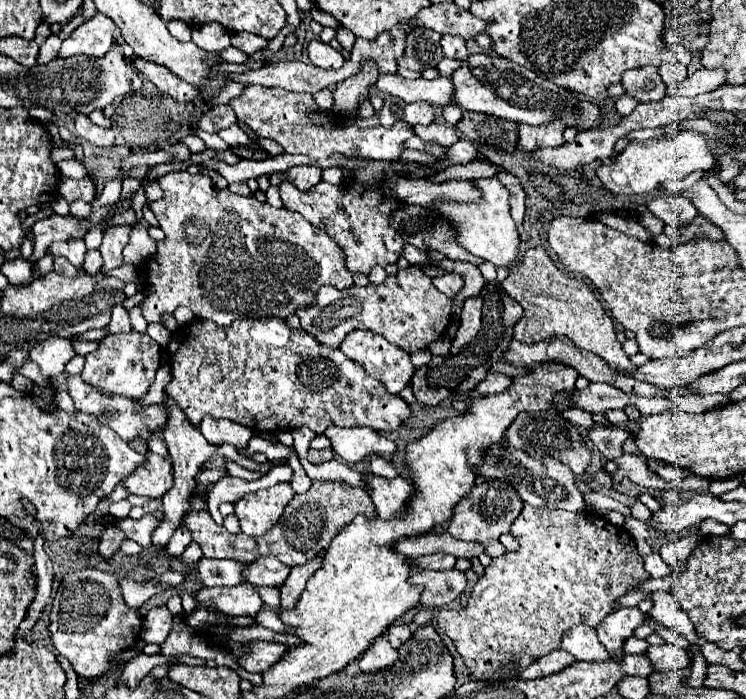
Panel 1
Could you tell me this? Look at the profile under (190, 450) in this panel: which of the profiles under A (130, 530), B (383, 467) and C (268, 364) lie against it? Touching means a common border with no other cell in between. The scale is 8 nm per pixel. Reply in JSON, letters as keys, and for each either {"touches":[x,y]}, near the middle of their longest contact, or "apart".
{"A":{"touches":[152,532]},"B":"apart","C":{"touches":[182,411]}}

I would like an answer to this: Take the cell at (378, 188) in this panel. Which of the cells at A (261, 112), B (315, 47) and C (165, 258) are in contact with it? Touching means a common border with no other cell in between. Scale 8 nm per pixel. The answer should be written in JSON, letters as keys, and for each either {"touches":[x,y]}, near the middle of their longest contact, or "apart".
{"A":{"touches":[383,160]},"B":"apart","C":{"touches":[326,233]}}

